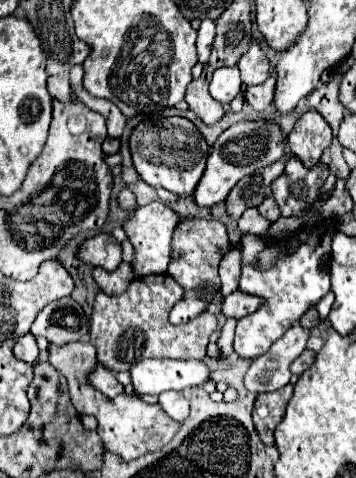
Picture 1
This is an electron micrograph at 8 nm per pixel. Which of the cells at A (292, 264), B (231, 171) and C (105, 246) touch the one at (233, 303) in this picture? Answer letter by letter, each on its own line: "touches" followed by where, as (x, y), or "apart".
A: touches (250, 295)
B: apart
C: apart

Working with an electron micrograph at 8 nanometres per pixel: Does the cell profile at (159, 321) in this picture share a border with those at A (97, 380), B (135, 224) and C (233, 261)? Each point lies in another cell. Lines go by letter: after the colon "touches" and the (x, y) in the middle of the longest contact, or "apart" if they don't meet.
A: touches (106, 367)
B: touches (151, 274)
C: apart

